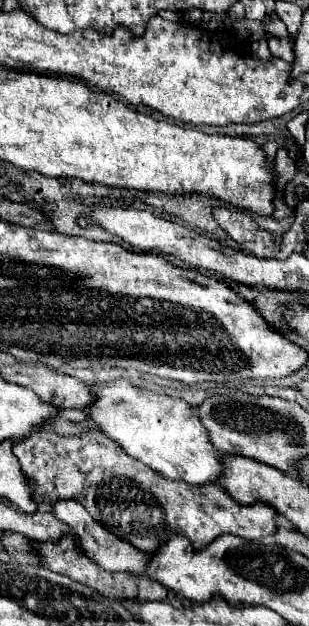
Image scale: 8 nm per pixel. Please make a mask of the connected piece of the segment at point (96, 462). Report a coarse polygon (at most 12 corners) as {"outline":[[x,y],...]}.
{"outline":[[98,429],[24,439],[38,503],[74,499],[146,551],[278,529],[264,503],[170,481]]}

